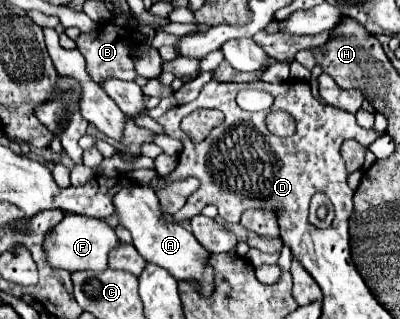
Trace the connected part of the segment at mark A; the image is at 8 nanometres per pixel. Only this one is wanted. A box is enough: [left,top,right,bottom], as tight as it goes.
[113,186,213,296]

